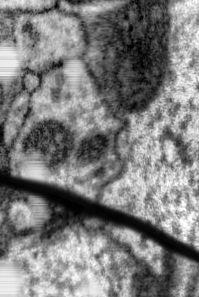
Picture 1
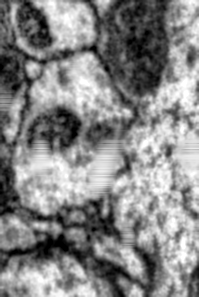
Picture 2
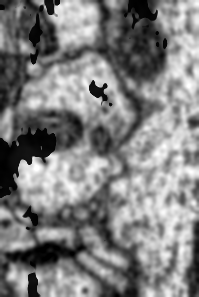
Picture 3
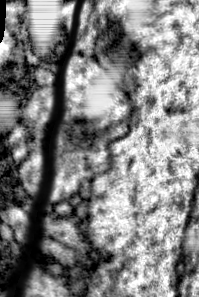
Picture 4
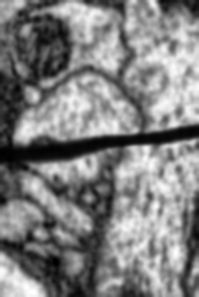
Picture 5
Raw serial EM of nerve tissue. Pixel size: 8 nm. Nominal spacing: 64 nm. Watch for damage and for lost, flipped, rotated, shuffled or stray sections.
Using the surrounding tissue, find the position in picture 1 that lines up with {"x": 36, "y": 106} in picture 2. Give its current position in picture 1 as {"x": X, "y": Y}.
{"x": 30, "y": 119}

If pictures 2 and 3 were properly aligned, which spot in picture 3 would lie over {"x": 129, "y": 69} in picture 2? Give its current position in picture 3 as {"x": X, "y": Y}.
{"x": 129, "y": 68}

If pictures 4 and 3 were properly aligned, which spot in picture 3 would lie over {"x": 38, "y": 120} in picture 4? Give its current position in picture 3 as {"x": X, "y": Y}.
{"x": 21, "y": 112}

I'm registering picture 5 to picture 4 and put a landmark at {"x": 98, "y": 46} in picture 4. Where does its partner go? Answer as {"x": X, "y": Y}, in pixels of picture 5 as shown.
{"x": 118, "y": 66}

